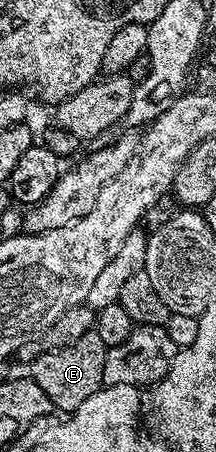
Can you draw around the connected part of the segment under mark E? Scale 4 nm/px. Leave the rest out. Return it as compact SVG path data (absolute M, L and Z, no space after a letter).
M93 331L80 335L76 343L59 349L49 349L29 362L29 376L48 395L51 406L55 410L73 411L81 407L91 395L97 393L104 385L104 363L108 346L100 335Z

